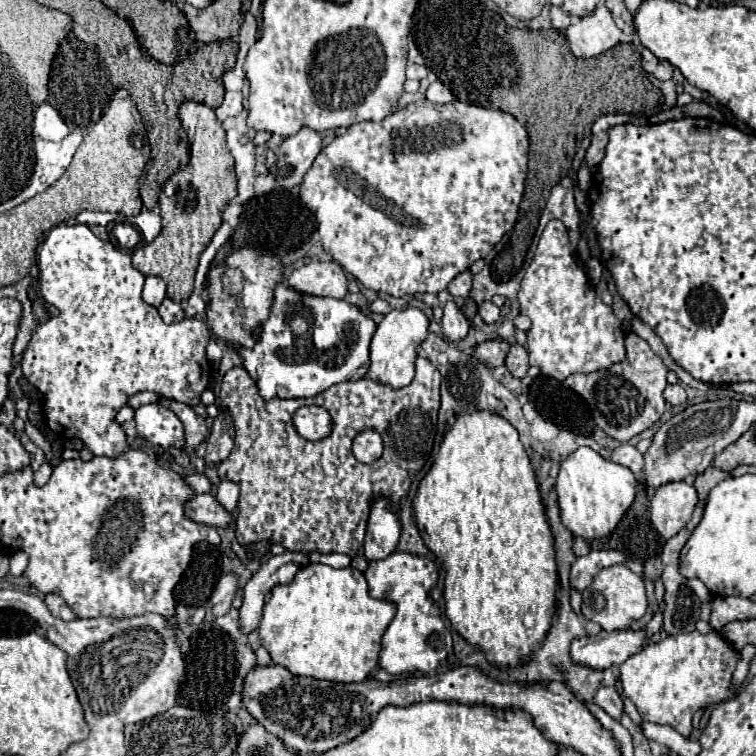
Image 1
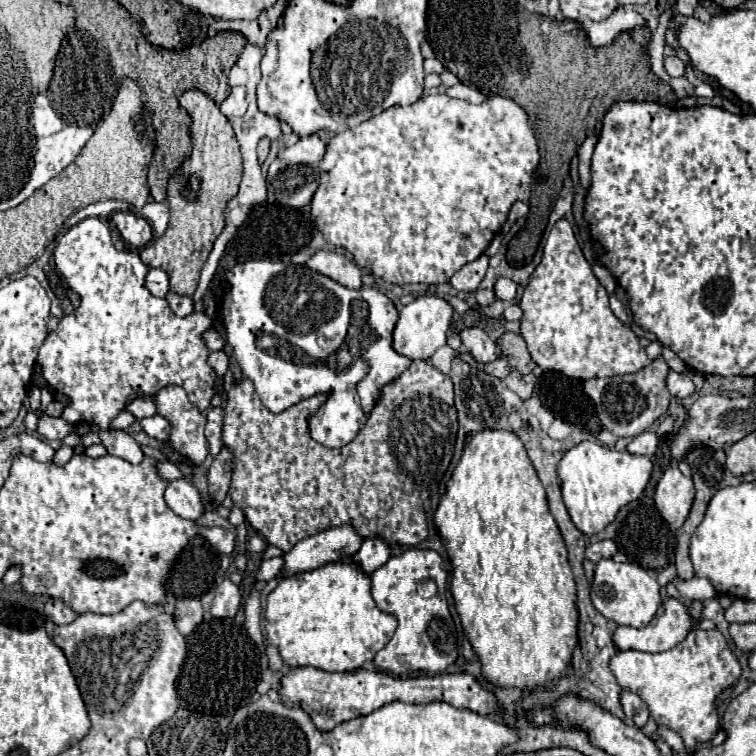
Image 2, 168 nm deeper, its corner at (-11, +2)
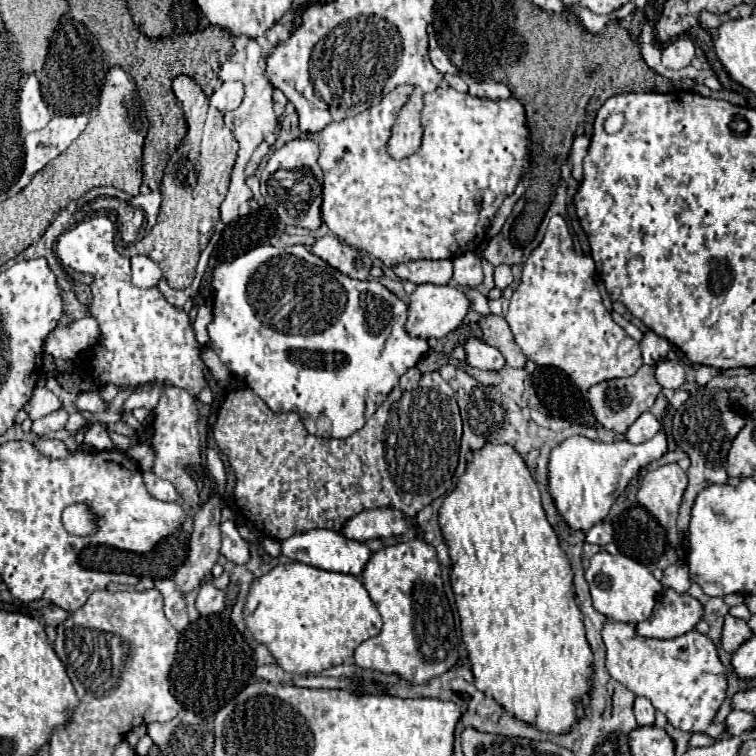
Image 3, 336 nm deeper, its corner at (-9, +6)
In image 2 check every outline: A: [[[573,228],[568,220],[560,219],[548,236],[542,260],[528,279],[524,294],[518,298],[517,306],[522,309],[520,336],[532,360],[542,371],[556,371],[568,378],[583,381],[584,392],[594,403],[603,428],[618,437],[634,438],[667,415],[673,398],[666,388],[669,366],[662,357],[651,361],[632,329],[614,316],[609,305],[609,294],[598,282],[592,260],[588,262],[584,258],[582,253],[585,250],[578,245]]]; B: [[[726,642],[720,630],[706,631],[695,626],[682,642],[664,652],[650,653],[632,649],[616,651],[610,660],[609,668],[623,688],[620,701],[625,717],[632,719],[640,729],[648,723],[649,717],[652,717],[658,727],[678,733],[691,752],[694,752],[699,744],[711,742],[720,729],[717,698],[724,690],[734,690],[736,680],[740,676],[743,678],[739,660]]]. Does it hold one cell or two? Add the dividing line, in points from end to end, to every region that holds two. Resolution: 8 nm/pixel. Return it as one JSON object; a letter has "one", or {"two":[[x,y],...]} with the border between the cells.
{"A":{"two":[[651,362],[632,373],[592,377],[583,381]]},"B":{"two":[[623,690],[633,691],[647,705],[651,716]]}}

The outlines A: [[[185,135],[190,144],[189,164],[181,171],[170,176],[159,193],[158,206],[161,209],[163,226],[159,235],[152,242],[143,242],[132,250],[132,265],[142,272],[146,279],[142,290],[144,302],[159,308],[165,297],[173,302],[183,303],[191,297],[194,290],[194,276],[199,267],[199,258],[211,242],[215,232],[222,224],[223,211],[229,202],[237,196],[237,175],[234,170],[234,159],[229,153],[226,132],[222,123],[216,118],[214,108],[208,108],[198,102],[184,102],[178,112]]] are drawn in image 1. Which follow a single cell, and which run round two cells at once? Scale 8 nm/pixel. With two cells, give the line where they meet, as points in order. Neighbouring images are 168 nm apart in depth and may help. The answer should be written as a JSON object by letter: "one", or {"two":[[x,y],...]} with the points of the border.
{"A":{"two":[[145,276],[156,275],[166,286],[166,296]]}}

